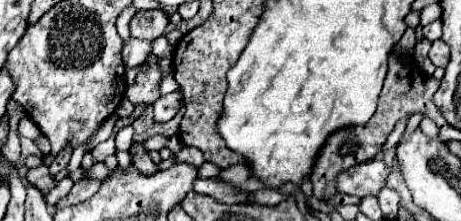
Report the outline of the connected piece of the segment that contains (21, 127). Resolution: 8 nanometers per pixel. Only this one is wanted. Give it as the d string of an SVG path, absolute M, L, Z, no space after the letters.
M22 117L18 123L18 133L22 137L30 137L30 139L38 139L42 135L42 131L38 129L38 125L30 119L30 117Z

